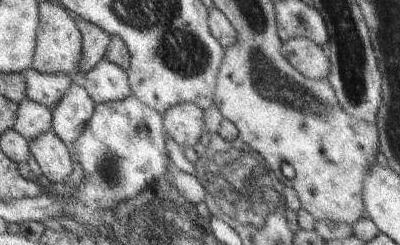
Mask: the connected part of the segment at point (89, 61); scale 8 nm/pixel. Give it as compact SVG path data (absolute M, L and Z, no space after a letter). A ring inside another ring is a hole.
M74 16L74 21L79 27L83 41L83 53L81 53L81 65L79 65L82 76L94 69L95 65L105 58L112 36L81 17Z

